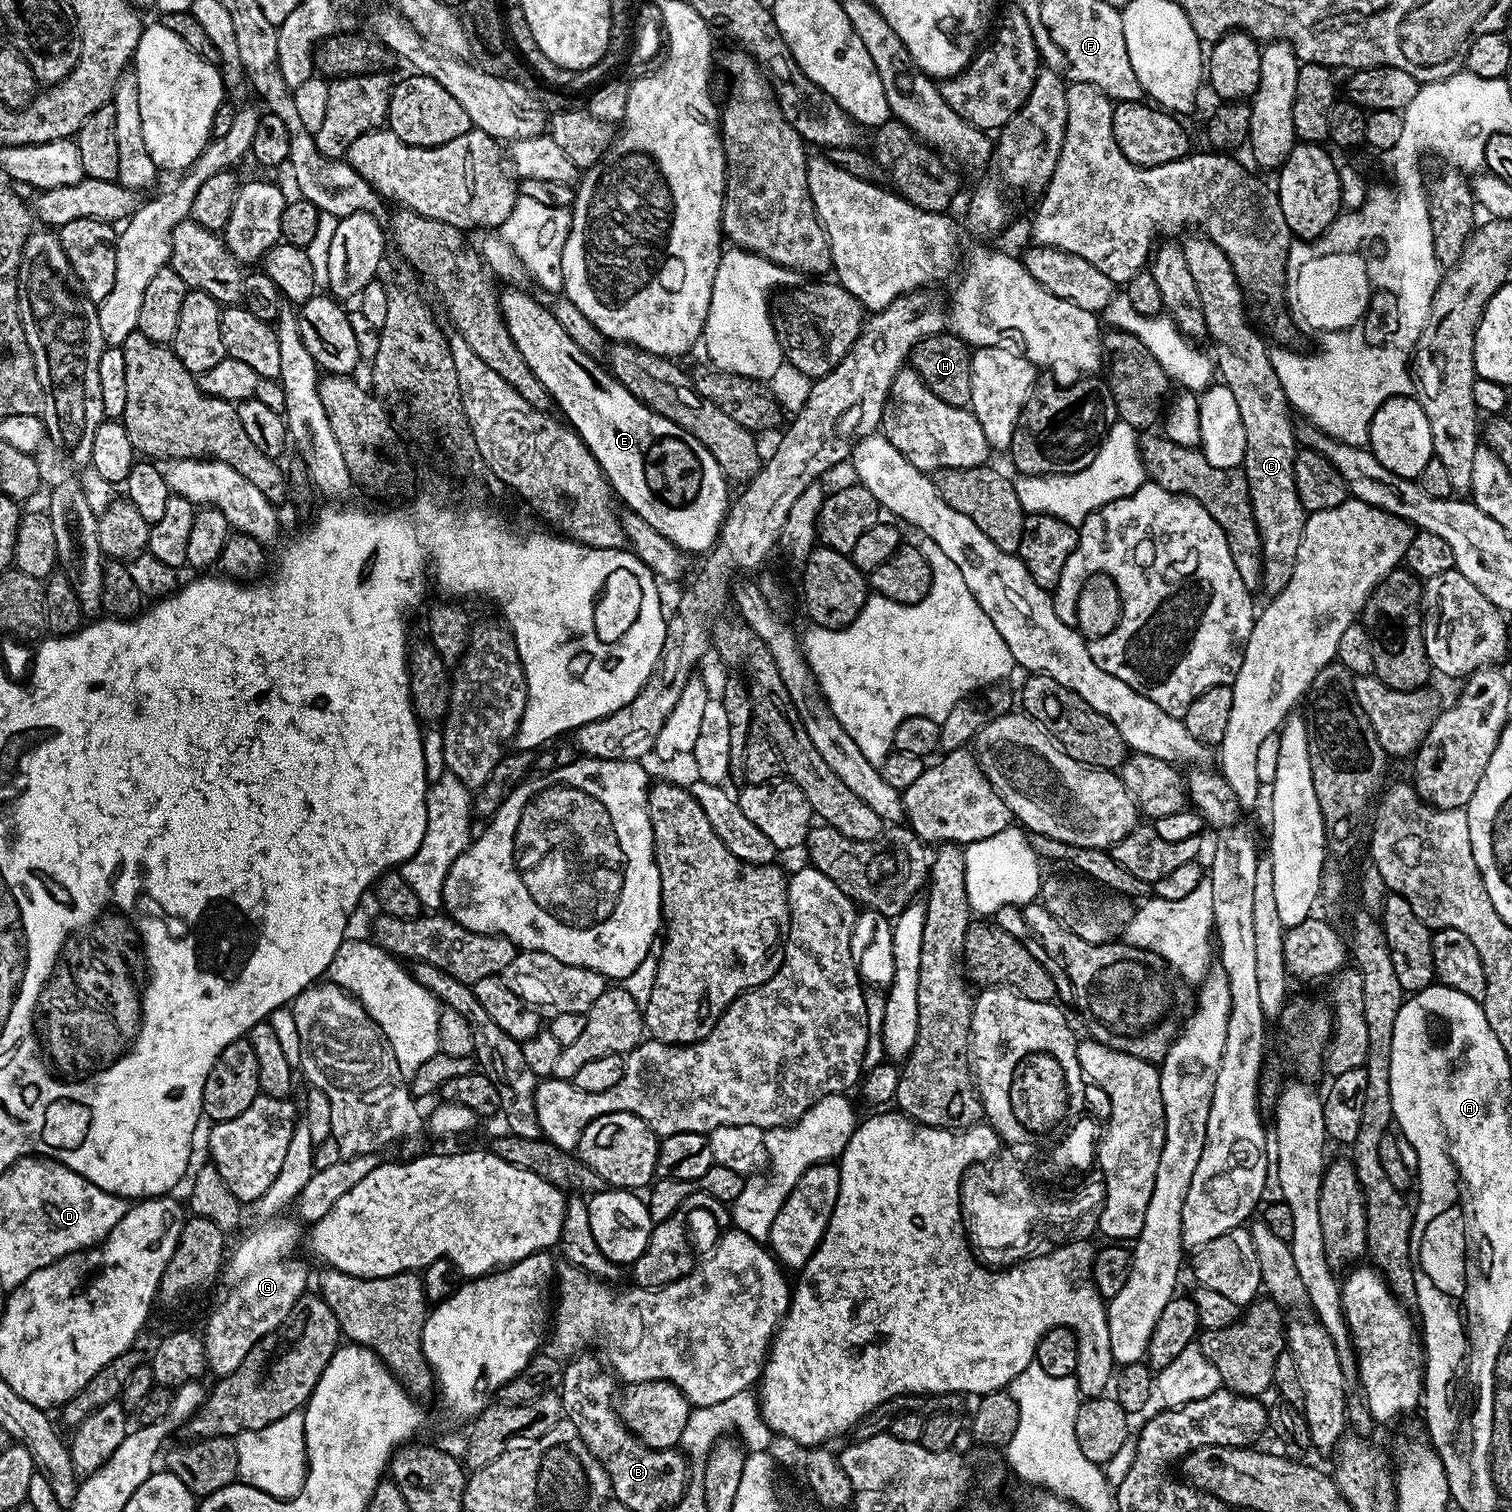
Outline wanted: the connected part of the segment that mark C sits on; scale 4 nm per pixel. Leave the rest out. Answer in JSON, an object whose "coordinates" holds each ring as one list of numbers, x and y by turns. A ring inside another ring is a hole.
{"coordinates":[[1192,234,1182,240,1186,266,1190,266,1190,274,1194,278,1194,286,1198,290,1198,298,1202,298,1202,314,1206,322,1207,339,1212,339,1211,355,1214,357,1214,368,1219,379,1234,393,1234,399,1242,417,1242,427,1246,430,1246,454,1242,471,1248,489,1250,502,1254,510,1254,522,1260,535,1260,553,1262,554,1262,570,1260,582,1263,591,1274,597,1286,590,1286,582,1294,575,1294,562,1298,562,1298,546,1302,546,1304,521,1306,513,1298,498,1298,486,1294,486,1294,458,1298,451,1296,439,1297,425,1292,424,1293,411,1290,409,1286,394,1282,390,1282,382,1278,382,1278,374,1272,365,1272,352,1264,345,1264,340,1252,329,1252,324,1244,314,1245,295,1242,293,1238,278,1232,269,1232,263,1222,254,1220,247,1203,234]]}

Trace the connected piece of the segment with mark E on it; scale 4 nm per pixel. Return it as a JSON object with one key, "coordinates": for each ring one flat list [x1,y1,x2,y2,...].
{"coordinates":[[512,286,506,291,509,292,499,293,500,309,510,330,510,338,514,338,514,346,518,346,518,354,526,358,526,366,530,366,538,382,546,386,551,403,560,407,559,415,568,427,579,434,580,441,588,447,590,454,594,454,615,499,621,505,624,503,631,515,642,518,642,522,650,522,658,534,674,542,682,553,707,553,717,543,720,526,728,515,730,503,730,484,718,462,714,462,714,454,710,454,710,450,706,450,706,446,702,446,694,434,682,430,682,426,670,422,670,418,662,414,651,412,641,400,630,394,630,390,623,388,613,378,599,359,580,350,574,339,559,325,551,307,544,305,543,308,519,287]]}

